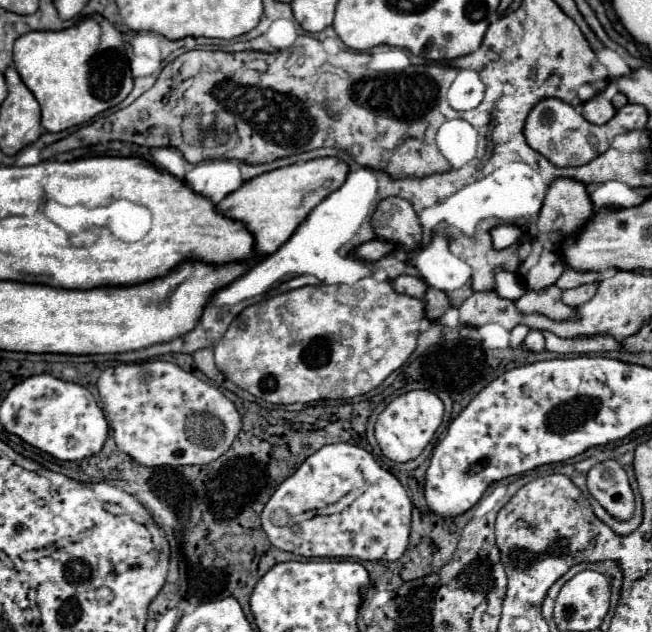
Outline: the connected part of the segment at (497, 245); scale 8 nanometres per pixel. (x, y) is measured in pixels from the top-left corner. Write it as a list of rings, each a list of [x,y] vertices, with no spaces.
[[[497,225],[489,231],[491,235],[491,243],[495,251],[503,251],[515,243],[521,243],[525,235],[529,235],[527,229],[523,229],[521,225]]]

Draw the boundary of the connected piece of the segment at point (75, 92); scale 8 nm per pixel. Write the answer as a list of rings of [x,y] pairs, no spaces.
[[[83,19],[79,25],[63,31],[31,31],[21,35],[13,47],[15,69],[41,105],[41,125],[57,133],[87,123],[101,111],[119,105],[133,89],[129,59],[123,47],[123,35],[107,19]]]

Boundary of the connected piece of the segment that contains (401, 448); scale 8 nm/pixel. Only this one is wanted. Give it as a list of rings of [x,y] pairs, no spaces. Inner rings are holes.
[[[413,389],[395,397],[377,417],[375,439],[381,447],[381,453],[391,461],[411,461],[415,459],[427,443],[433,439],[433,433],[443,421],[443,401],[439,395],[427,389]]]

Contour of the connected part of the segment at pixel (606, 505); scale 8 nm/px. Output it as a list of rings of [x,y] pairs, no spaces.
[[[607,459],[593,465],[587,473],[587,489],[613,519],[629,521],[633,517],[633,491],[627,473],[617,461]]]

